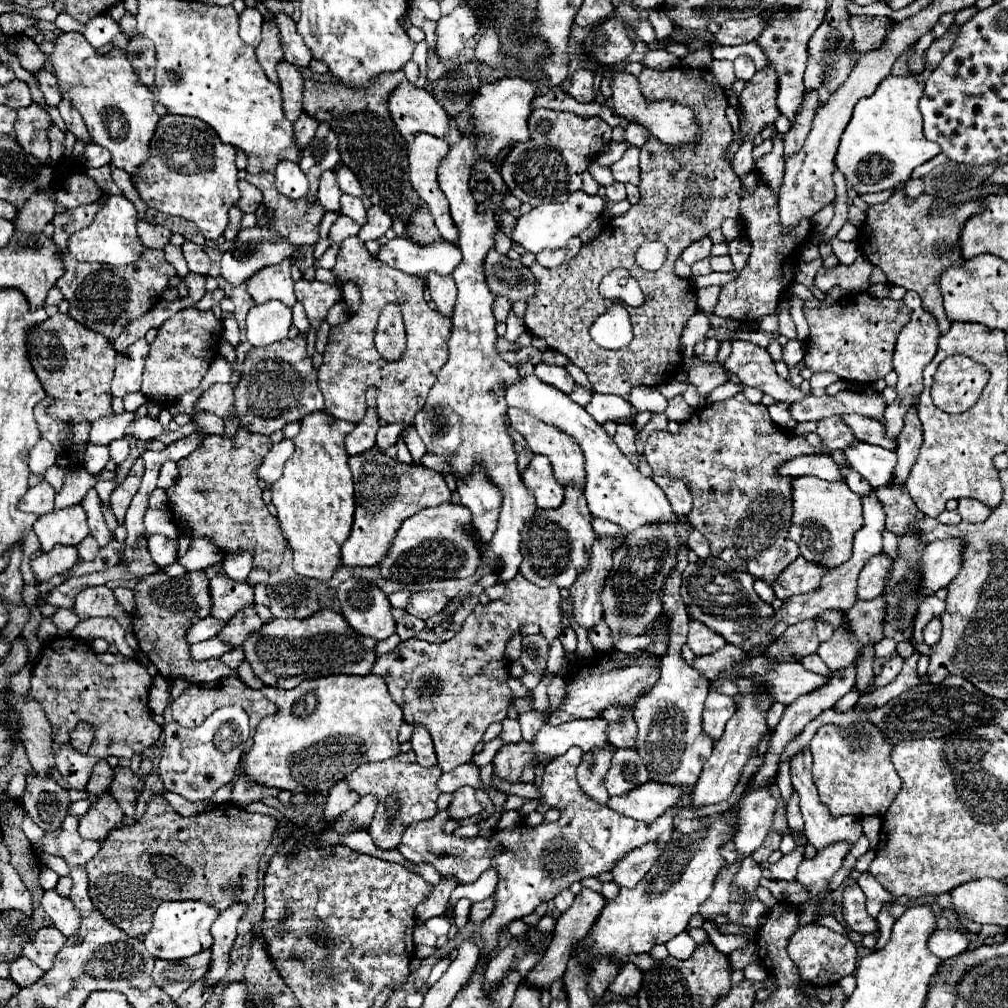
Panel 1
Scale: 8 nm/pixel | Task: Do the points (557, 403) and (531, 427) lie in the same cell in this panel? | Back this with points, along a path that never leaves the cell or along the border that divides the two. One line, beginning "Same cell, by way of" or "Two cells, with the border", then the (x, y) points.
Two cells, with the border (513, 407), (522, 408), (524, 411), (530, 412), (530, 415), (544, 421), (544, 423), (558, 427), (558, 429), (566, 433)

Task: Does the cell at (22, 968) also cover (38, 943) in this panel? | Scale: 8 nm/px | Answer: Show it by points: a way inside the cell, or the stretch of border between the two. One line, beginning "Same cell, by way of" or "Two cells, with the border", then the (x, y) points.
Two cells, with the border (23, 956), (30, 959), (32, 963), (38, 965), (38, 967), (40, 967), (40, 969), (43, 969), (45, 972)

